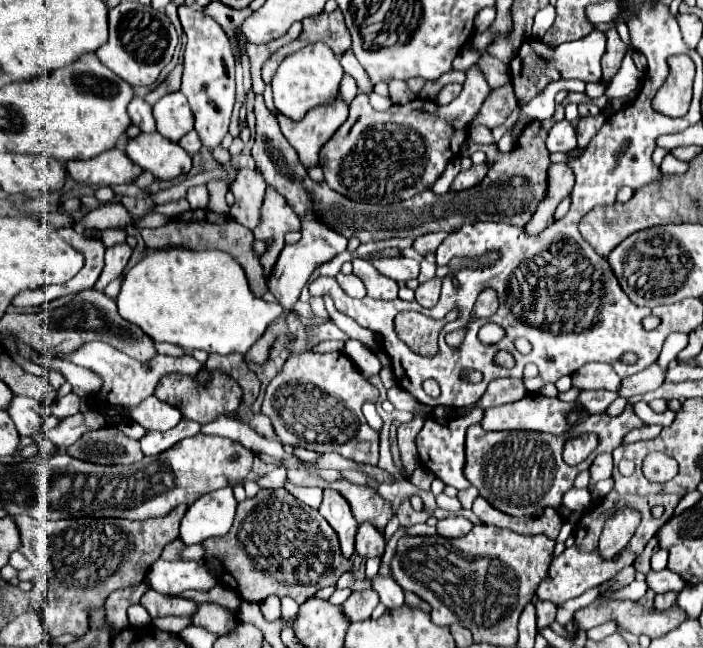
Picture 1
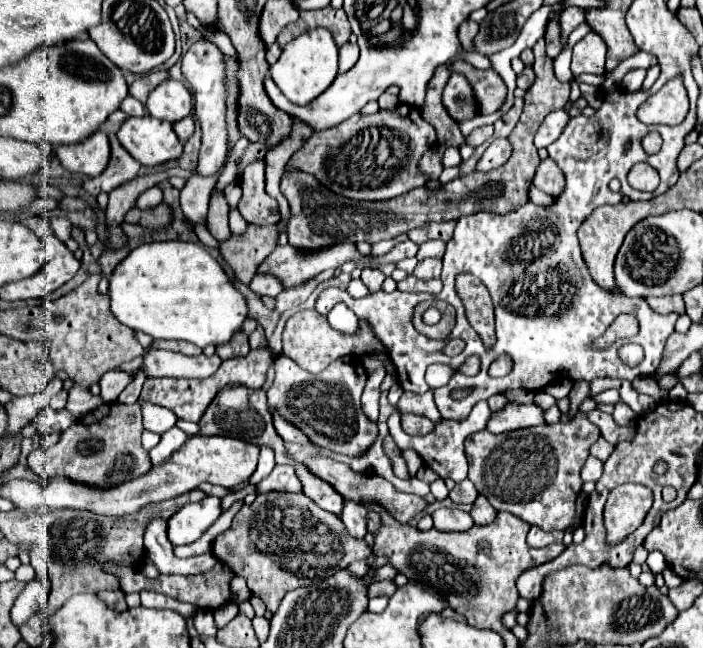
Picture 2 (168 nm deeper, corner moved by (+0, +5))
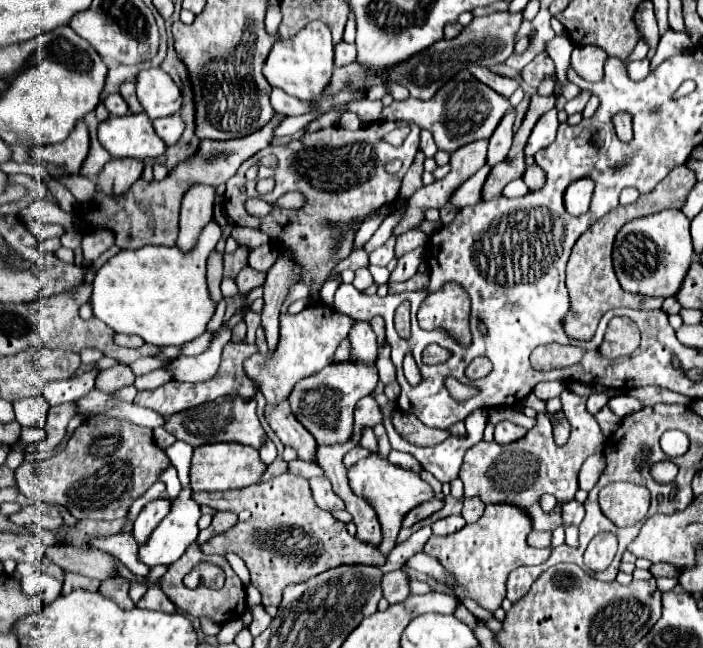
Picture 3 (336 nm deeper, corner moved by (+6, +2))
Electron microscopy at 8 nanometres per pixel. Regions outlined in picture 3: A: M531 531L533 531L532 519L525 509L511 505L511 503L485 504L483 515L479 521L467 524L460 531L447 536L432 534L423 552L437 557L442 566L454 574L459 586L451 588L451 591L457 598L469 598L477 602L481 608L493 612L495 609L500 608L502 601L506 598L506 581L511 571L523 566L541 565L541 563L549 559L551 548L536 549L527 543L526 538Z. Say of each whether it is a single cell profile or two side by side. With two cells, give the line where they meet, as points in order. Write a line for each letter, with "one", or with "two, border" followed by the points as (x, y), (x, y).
A: one

